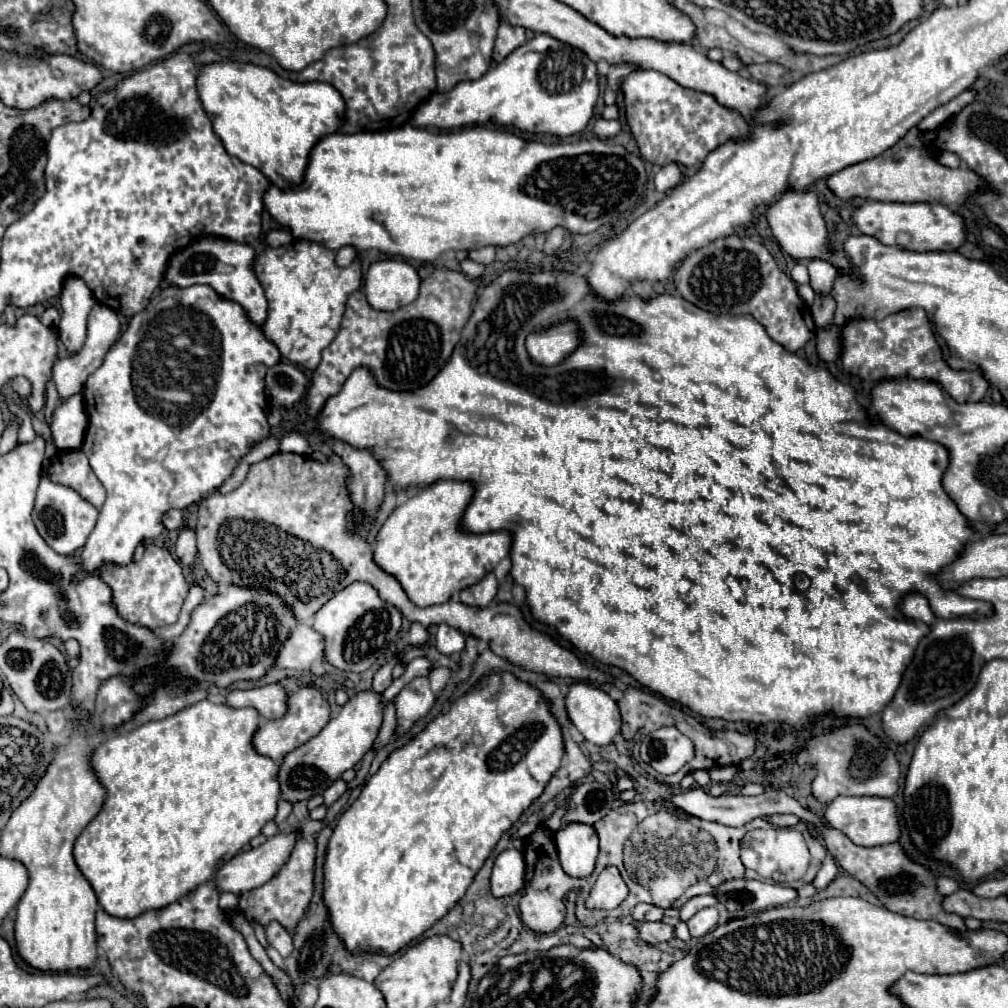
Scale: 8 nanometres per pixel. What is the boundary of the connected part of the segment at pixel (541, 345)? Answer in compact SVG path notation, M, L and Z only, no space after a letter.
M562 322L546 330L534 332L526 338L528 354L542 366L554 366L562 362L580 344L578 326L574 322Z

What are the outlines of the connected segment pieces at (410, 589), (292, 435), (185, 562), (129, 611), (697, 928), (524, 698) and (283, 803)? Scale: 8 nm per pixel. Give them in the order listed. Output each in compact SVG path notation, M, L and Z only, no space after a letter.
M440 480L418 490L414 496L412 490L400 490L396 494L396 502L402 506L398 506L378 530L374 562L400 582L414 606L428 608L448 602L456 592L482 580L502 558L508 556L508 532L468 534L460 528L460 518L472 492L474 488L468 482Z
M292 430L292 432L288 432L286 438L280 442L280 452L294 452L294 454L306 454L306 456L310 456L310 454L312 454L312 448L310 448L310 444L306 442L304 434Z
M182 528L178 542L176 542L176 554L180 558L180 564L186 568L192 568L196 558L198 558L198 550L196 550L196 534L190 528Z
M154 544L146 546L146 554L140 562L130 562L128 566L104 566L100 578L114 592L114 606L118 606L118 614L128 622L146 626L146 628L162 628L176 624L182 602L188 594L188 582L184 580L180 564L170 556L168 550L158 548Z
M702 908L686 924L688 924L688 930L690 930L692 938L702 938L710 930L716 928L716 924L718 924L718 910L716 908Z
M492 674L478 684L478 688L470 690L466 696L456 700L448 714L438 716L432 720L416 738L412 738L400 750L394 750L388 760L380 766L380 770L366 782L358 800L340 816L324 858L324 906L328 912L328 922L332 924L334 934L342 940L344 948L350 952L380 952L382 954L396 954L404 946L408 946L414 938L422 936L428 928L432 928L440 918L444 918L456 902L464 896L466 888L470 886L476 872L482 868L484 860L490 856L496 842L502 834L520 818L520 814L542 794L544 786L548 784L550 776L558 770L560 760L564 756L562 732L558 722L552 718L548 710L548 702L534 690L530 684L516 680L512 674Z
M281 798L278 802L278 809L274 821L281 824L287 819L293 809L293 804Z

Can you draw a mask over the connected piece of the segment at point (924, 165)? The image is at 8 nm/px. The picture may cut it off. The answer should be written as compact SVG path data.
M912 128L898 144L894 144L892 148L888 148L886 152L882 152L876 158L846 166L844 170L838 170L834 174L830 174L826 178L828 188L842 200L850 200L850 198L866 198L866 200L886 200L886 202L942 202L942 204L962 204L974 190L978 190L982 186L982 178L978 178L972 170L968 168L946 168L942 164L938 164L928 150L924 148L924 144L918 140L918 128Z

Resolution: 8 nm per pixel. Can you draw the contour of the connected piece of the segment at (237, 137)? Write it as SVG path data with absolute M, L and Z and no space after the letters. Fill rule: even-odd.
M210 62L200 68L196 78L198 98L202 108L206 110L208 118L212 120L214 134L222 140L226 152L266 174L272 184L278 188L292 188L302 182L304 170L308 164L308 154L312 146L326 134L338 130L340 116L342 116L342 96L334 86L326 82L290 82L290 80L276 76L270 68L248 64L248 62Z

